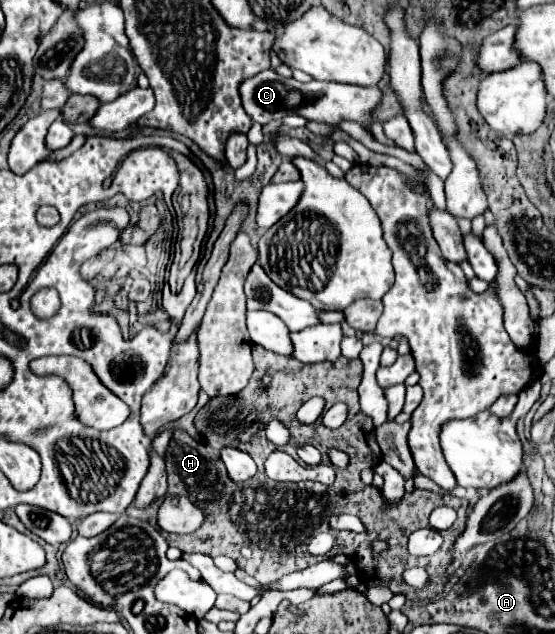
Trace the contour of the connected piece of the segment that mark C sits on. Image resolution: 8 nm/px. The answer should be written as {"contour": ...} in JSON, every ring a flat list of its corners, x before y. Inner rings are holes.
{"contour":[[268,69,250,79,244,79,240,85,240,97,244,111,260,125,266,125,274,119,282,119,294,111,304,115,308,121,338,123,340,119,350,119,368,125,370,111,380,103,382,93,378,91,378,87,356,87,334,81,298,83,296,79,286,79,278,75,274,69]]}

